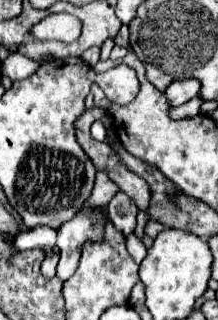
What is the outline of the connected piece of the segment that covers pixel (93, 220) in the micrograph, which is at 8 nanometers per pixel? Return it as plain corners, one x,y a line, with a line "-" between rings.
91,207
87,213
75,215
57,229
57,247
61,251
57,277
61,281
67,281
75,273
83,245
105,241
105,227
109,223
105,209
107,207

